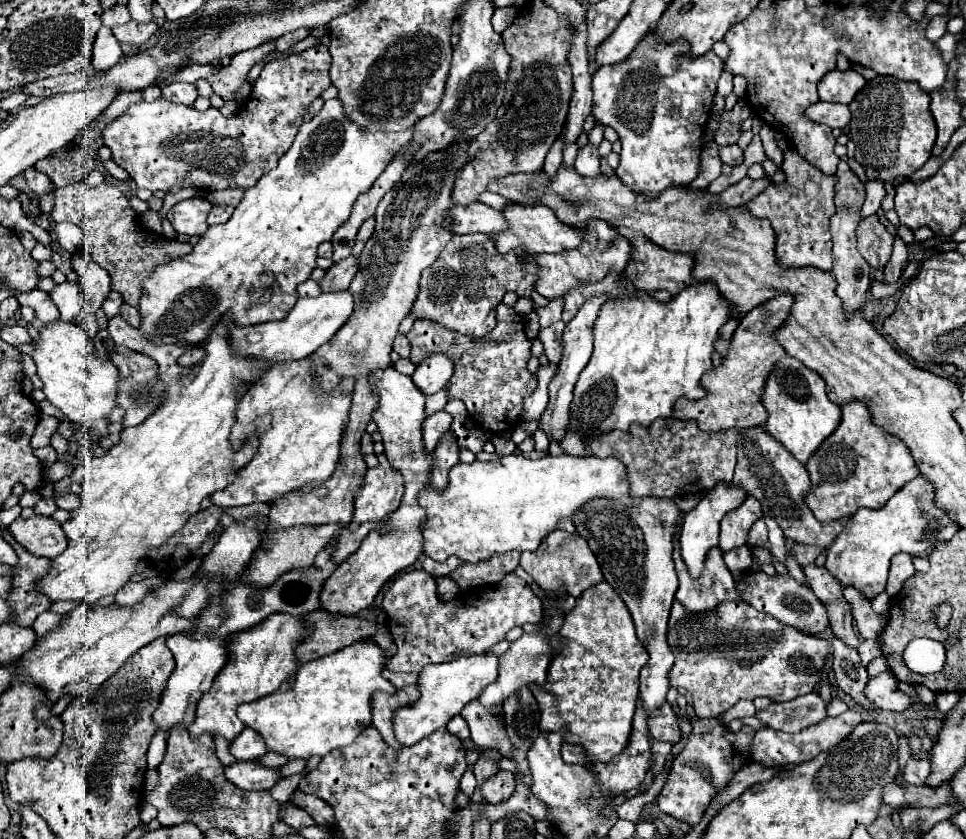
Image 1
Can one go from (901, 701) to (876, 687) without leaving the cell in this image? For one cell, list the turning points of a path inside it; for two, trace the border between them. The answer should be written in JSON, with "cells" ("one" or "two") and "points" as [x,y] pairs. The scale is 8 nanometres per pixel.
{"cells":"one","points":[[898,701]]}

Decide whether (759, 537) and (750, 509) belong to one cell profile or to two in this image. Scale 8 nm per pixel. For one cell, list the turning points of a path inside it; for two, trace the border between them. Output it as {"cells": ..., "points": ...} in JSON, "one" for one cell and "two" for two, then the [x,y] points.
{"cells":"two","points":[[746,544],[748,540],[748,533],[751,529],[751,526],[757,520],[759,520],[759,518],[762,518]]}

